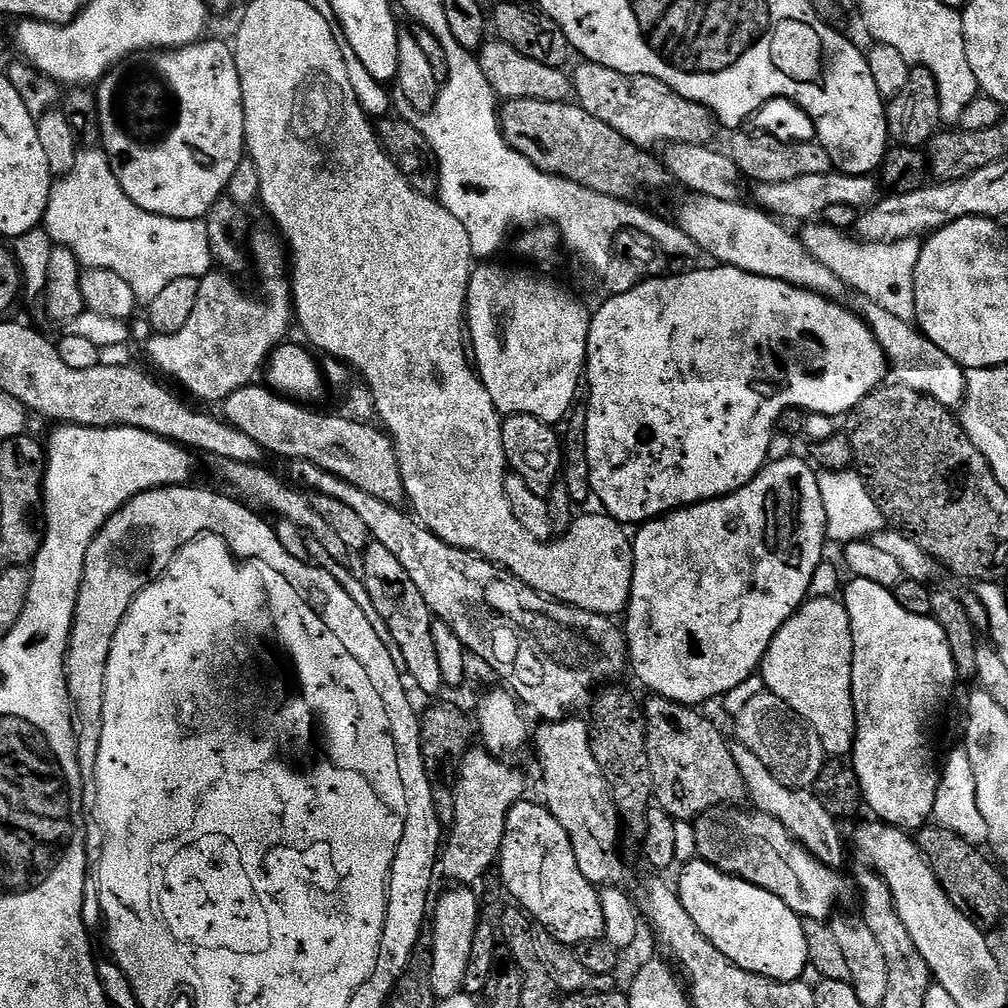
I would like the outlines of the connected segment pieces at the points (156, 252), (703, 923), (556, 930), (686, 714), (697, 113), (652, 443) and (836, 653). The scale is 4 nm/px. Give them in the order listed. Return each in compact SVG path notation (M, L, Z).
M100 150L77 151L74 170L70 170L53 183L42 227L31 228L26 234L15 237L14 244L14 255L16 263L20 265L23 287L26 292L36 297L48 286L50 254L54 245L70 249L84 268L114 270L114 274L120 275L132 287L137 301L140 302L158 298L158 294L162 294L162 290L166 290L170 282L178 282L178 278L207 276L214 268L210 254L210 238L206 238L204 220L166 218L150 214L134 202L130 202L130 198L126 198L126 190L122 190L118 178L114 178L114 170L108 157Z
M699 858L687 861L680 872L680 888L678 895L682 906L686 906L686 914L694 918L694 926L718 946L718 950L730 962L734 962L742 970L750 974L758 974L762 978L777 980L789 984L792 980L800 980L805 968L809 967L808 951L806 950L806 934L804 933L804 920L796 915L782 898L774 898L770 890L762 890L750 882L725 872L719 872L705 860Z
M525 798L509 810L498 857L499 868L509 894L516 899L513 901L559 944L575 946L582 942L599 940L604 936L604 915L597 885L589 882L586 874L578 870L578 858L574 858L574 846L570 846L566 830L558 826L558 818L554 818L554 814L550 814L550 810L543 803L535 804L531 798Z
M653 695L652 700L644 700L644 720L648 723L648 754L650 756L650 774L652 791L659 807L670 814L673 820L696 821L713 808L736 806L745 799L746 793L742 774L738 774L738 765L734 762L732 744L724 741L724 736L703 716L703 711L686 704L675 704L665 696Z
M580 62L571 73L575 99L598 122L606 122L622 138L645 150L656 150L659 144L711 145L718 121L708 109L682 98L670 86L653 76L631 76L610 70L601 64Z
M703 266L697 272L692 274L684 274L681 277L664 274L661 280L657 278L649 278L641 282L638 286L634 286L634 290L626 290L626 294L618 294L617 296L609 295L608 301L601 306L600 309L591 313L592 321L590 322L590 334L588 335L588 363L586 365L586 392L588 388L588 405L586 411L586 450L588 451L588 461L590 462L590 482L592 483L592 495L598 501L605 513L612 519L625 526L639 526L646 524L650 520L659 520L681 508L690 508L693 504L703 504L706 500L718 500L722 496L728 496L732 492L736 492L742 486L749 484L764 469L765 464L769 463L768 451L770 450L770 442L772 437L777 435L778 428L776 423L780 420L780 415L787 408L801 408L804 414L817 412L823 416L840 418L840 415L851 414L862 402L862 398L866 398L869 394L876 391L885 383L884 375L889 375L890 365L884 347L876 341L876 335L872 333L872 329L867 323L851 307L845 306L843 303L828 299L827 296L820 296L816 292L808 292L804 288L795 288L786 282L778 282L774 278L762 278L758 274L750 274L743 272L737 268L727 266Z
M818 598L817 600L809 599L804 605L797 610L792 617L778 630L778 634L770 642L770 646L766 650L764 660L760 663L758 674L764 680L764 687L767 691L772 692L778 698L782 698L782 702L786 702L786 706L793 708L800 717L805 720L808 725L816 731L818 738L822 742L825 753L832 758L848 758L851 757L852 748L856 742L856 711L854 710L854 698L852 697L852 627L850 626L850 618L848 611L845 610L843 603L836 598Z

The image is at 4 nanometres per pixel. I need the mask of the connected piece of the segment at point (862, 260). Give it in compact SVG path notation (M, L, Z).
M812 222L805 228L808 229L802 232L802 239L806 250L810 250L810 254L814 254L814 258L826 266L826 270L838 274L840 281L853 293L870 298L870 302L878 302L878 306L882 306L882 310L890 310L894 318L915 321L912 276L916 272L922 247L919 239L895 241L893 244L870 244L823 222Z

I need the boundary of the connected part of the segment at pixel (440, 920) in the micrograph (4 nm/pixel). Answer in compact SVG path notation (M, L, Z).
M452 886L452 889L434 904L434 920L436 925L431 925L430 935L432 937L432 953L434 954L434 966L432 967L432 989L440 1000L445 1000L451 996L461 995L463 979L466 978L467 962L470 959L471 943L474 942L476 928L482 921L480 915L480 904L476 901L473 889L468 886Z

